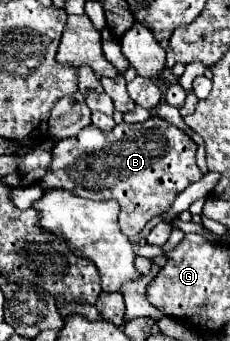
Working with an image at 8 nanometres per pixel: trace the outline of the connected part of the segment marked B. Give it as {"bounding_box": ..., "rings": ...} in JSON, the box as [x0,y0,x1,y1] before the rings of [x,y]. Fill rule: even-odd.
{"bounding_box":[40,116,204,236],"rings":[[[154,116],[142,124],[116,124],[110,132],[96,128],[94,124],[80,130],[80,134],[60,140],[52,148],[52,162],[40,180],[42,188],[62,188],[88,200],[118,200],[120,202],[120,230],[126,236],[136,236],[156,216],[162,216],[172,206],[174,198],[192,182],[198,182],[204,174],[196,166],[198,146],[186,132],[172,126],[170,122]]]}

